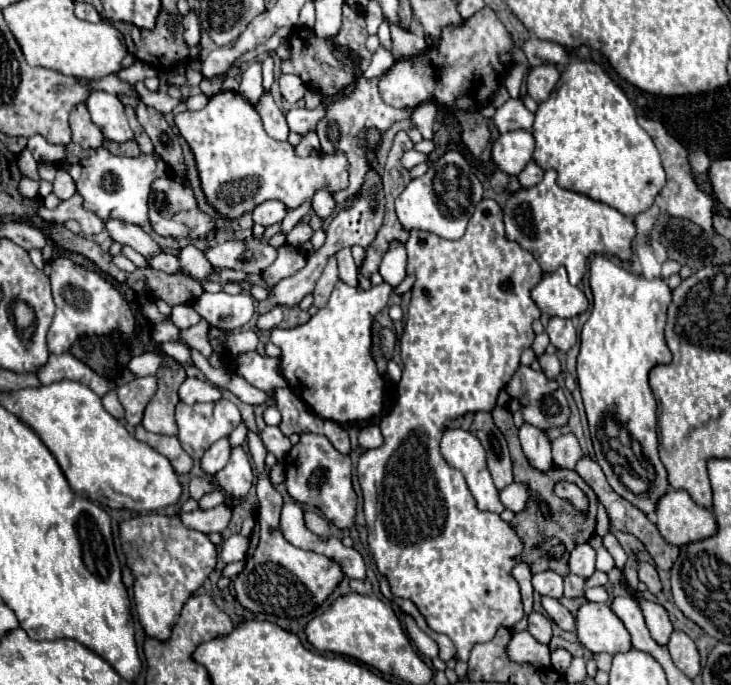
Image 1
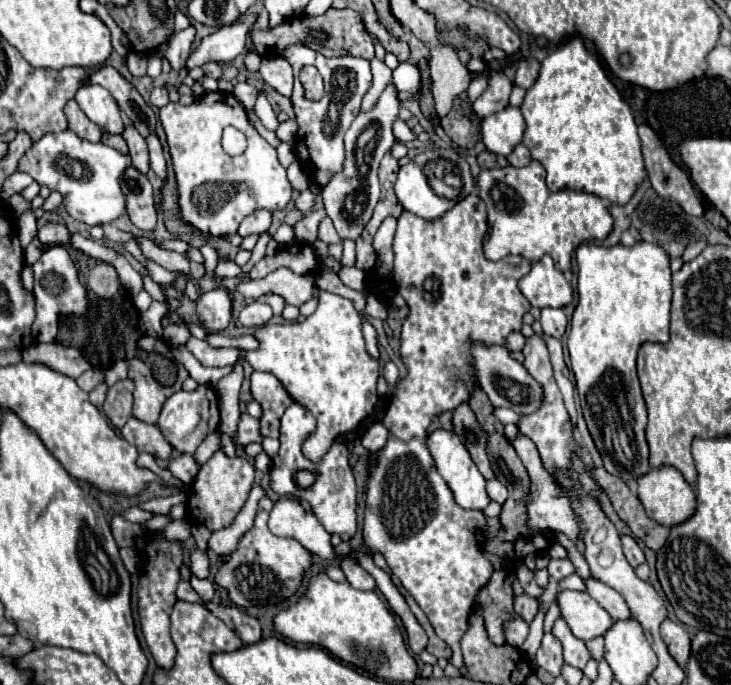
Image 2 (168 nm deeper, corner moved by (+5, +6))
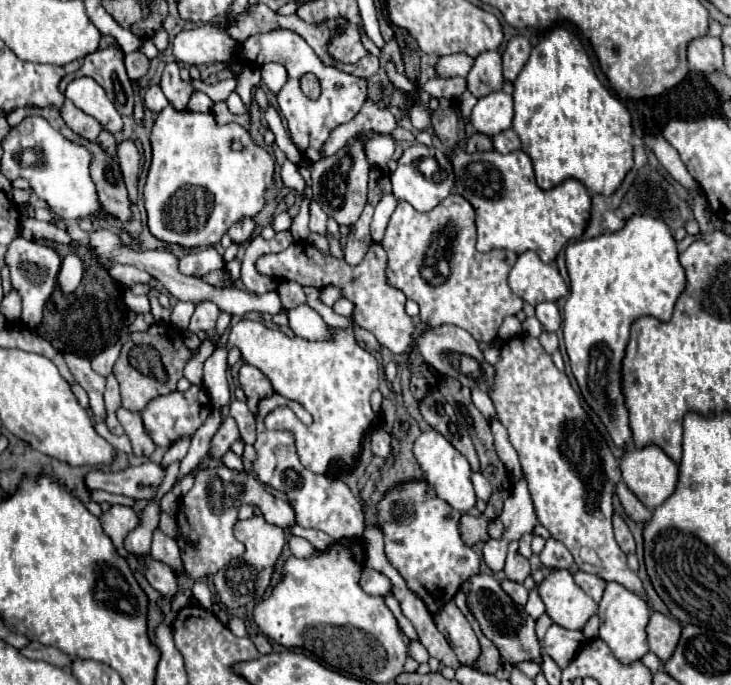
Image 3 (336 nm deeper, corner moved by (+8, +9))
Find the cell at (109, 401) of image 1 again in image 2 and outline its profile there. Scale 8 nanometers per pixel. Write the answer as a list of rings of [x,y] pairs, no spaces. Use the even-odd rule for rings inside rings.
[[[101,382],[101,384],[99,384],[95,390],[91,390],[91,392],[89,392],[89,402],[91,402],[93,406],[101,408],[101,404],[103,404],[105,396],[107,396],[107,386]]]

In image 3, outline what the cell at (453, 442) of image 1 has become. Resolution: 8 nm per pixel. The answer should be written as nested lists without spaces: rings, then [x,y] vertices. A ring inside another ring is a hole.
[[[430,429],[426,433],[422,433],[416,443],[414,443],[414,455],[420,463],[420,469],[424,473],[424,479],[434,487],[436,495],[440,499],[444,499],[446,503],[450,503],[454,509],[466,513],[476,505],[476,493],[470,481],[470,463],[466,461],[466,457],[462,457],[462,453],[458,453],[454,449],[454,445],[450,445],[450,441],[446,441],[446,437],[442,437],[438,431]]]

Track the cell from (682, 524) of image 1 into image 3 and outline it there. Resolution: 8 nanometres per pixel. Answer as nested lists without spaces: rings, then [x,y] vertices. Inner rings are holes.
[[[656,445],[626,451],[620,469],[622,481],[650,511],[662,505],[678,483],[678,465]]]

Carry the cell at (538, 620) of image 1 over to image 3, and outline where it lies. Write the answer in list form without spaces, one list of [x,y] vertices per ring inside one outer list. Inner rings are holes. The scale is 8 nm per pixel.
[[[506,579],[506,581],[502,581],[502,589],[518,603],[518,605],[526,605],[526,599],[528,599],[528,591],[526,591],[526,587],[524,585],[520,585],[520,583],[516,583],[516,581],[510,581],[510,579]]]

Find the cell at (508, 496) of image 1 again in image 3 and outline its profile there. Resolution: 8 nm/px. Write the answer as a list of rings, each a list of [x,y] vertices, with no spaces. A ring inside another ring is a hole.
[[[472,473],[472,483],[474,483],[474,489],[476,489],[478,499],[488,501],[490,495],[492,495],[492,485],[490,485],[490,481],[486,481],[486,477],[484,477],[482,473]]]

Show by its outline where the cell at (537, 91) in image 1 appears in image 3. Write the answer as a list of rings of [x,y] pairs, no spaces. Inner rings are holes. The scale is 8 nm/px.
[[[516,35],[508,41],[506,51],[502,55],[502,65],[504,65],[504,79],[506,81],[516,81],[518,73],[522,71],[522,65],[526,65],[530,57],[530,41],[522,35]]]

